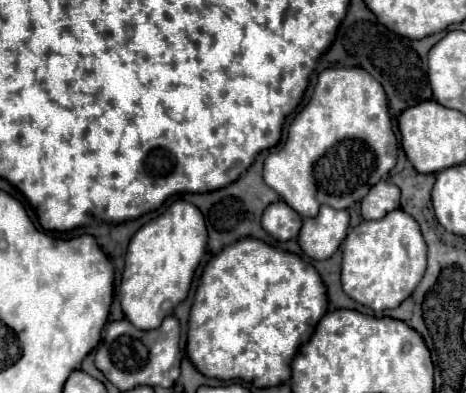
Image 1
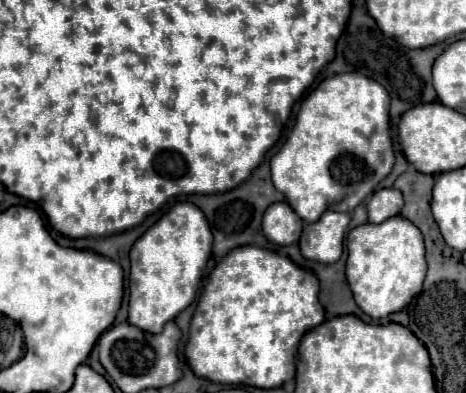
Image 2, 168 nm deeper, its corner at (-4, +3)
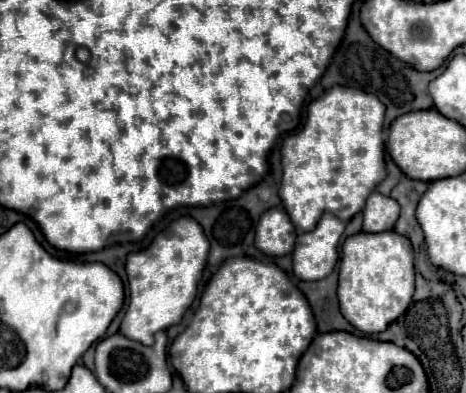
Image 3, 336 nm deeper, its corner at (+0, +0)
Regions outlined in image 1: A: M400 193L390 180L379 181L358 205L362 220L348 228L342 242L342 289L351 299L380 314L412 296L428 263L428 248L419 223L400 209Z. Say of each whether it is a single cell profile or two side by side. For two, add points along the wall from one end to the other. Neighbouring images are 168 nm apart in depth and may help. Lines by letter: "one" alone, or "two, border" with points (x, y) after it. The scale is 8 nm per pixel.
A: two, border (399, 208), (390, 210), (378, 219), (362, 220)

